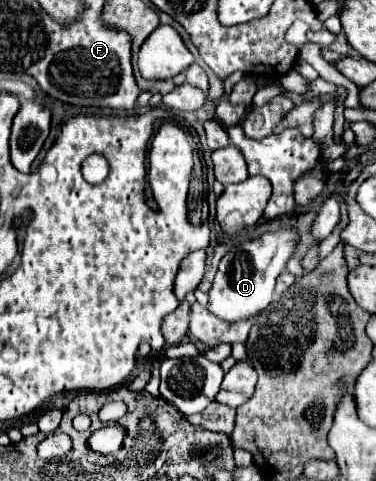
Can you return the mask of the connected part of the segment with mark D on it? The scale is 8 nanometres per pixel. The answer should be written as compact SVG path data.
M281 227L275 233L265 233L255 241L245 241L231 247L231 251L221 259L219 271L209 289L209 313L227 323L245 321L261 313L273 301L275 279L285 269L295 245L297 233L289 227Z

